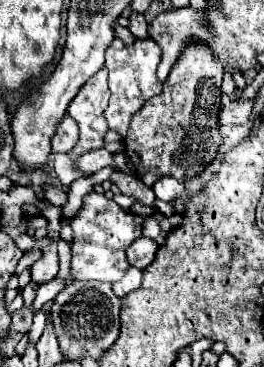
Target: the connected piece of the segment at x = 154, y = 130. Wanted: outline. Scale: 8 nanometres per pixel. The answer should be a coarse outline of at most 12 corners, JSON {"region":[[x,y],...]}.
{"region":[[192,41],[132,117],[126,153],[152,187],[212,163],[222,63]]}

